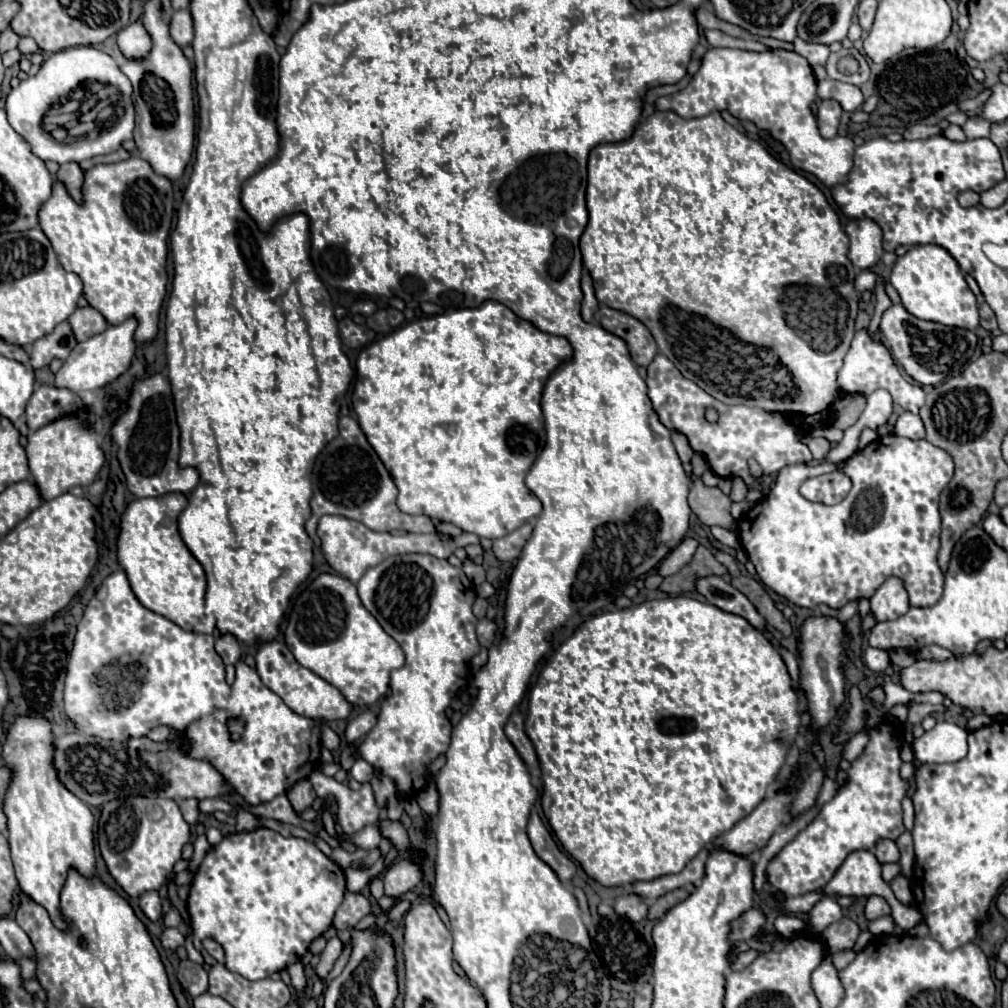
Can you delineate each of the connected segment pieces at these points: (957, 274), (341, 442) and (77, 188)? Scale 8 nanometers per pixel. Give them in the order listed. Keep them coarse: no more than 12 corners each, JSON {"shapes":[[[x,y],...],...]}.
{"shapes":[[[934,244],[896,260],[890,284],[916,318],[978,326],[976,296]],[[342,416],[318,454],[306,532],[338,514],[370,530],[434,532],[398,510],[390,472]],[[78,162],[62,164],[56,180],[74,202],[82,202],[84,170]]]}

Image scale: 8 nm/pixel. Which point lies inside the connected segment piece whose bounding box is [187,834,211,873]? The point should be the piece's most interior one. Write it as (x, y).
(200, 844)

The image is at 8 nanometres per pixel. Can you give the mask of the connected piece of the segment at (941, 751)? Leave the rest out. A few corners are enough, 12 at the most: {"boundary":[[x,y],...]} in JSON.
{"boundary":[[938,722],[914,740],[918,762],[966,758],[968,732]]}

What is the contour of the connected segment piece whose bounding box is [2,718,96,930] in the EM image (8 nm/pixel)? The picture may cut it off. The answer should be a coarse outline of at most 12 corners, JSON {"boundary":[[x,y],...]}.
{"boundary":[[44,718],[2,756],[18,884],[60,930],[68,870],[96,876],[94,816],[52,766]]}

